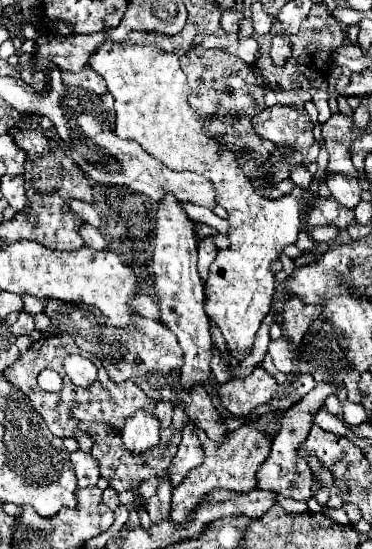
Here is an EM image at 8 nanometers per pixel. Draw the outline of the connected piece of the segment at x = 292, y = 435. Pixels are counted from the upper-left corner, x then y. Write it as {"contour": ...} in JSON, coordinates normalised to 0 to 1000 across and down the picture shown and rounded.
{"contour":[[[855,701],[769,749],[769,760],[753,767],[753,785],[731,800],[726,829],[710,840],[710,847],[694,854],[694,891],[737,891],[737,898],[785,905],[801,913],[828,913],[844,902],[844,894],[855,891],[844,883],[844,865],[839,865],[828,843],[796,829],[796,818],[823,800],[823,792],[839,778],[839,752],[871,734],[871,727],[882,719],[892,719],[903,712],[909,712],[903,701]]]}

